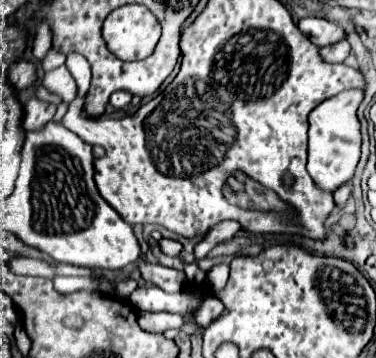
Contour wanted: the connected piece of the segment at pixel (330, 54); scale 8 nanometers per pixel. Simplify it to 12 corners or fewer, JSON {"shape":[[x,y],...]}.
{"shape":[[338,41],[322,47],[320,55],[328,63],[342,63],[350,53],[350,43]]}

